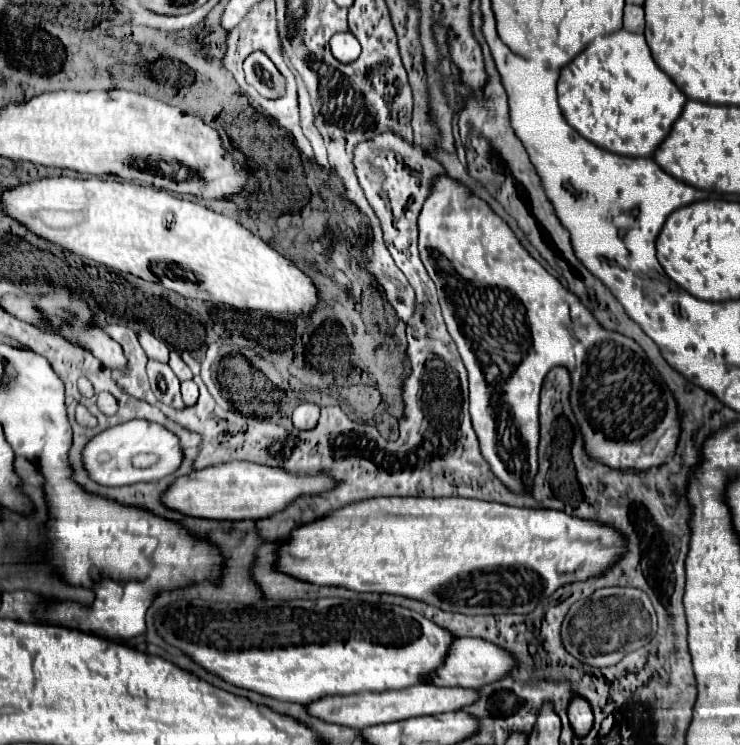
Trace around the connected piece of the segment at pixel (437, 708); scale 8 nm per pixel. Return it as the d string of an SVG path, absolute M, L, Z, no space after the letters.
M413 685L411 689L401 689L399 693L355 693L355 697L323 697L323 701L313 701L305 705L311 717L317 717L327 723L337 723L353 729L363 729L377 723L387 721L401 721L407 717L419 715L435 715L447 711L459 711L465 705L477 701L475 689L461 689L461 687L435 687L435 685Z

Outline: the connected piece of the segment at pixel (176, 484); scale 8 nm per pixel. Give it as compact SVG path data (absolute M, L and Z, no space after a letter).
M231 461L205 467L201 471L191 471L189 475L175 479L167 491L161 493L161 503L171 511L179 511L187 517L197 519L263 519L285 509L285 505L295 501L299 495L319 495L323 491L329 491L333 485L335 481L327 475L299 477L283 469L271 469L249 461Z

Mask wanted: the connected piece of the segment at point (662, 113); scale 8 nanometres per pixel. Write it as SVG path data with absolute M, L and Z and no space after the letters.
M625 29L597 37L583 53L579 53L579 57L575 57L575 61L567 63L559 71L557 95L565 121L577 133L611 153L629 157L653 157L653 151L669 133L673 121L681 115L687 101L675 83L653 61L645 37L641 33L629 33Z

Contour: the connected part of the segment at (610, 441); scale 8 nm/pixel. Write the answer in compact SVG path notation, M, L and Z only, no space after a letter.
M439 177L439 181L433 183L433 193L427 197L423 211L419 215L419 251L421 251L421 261L429 273L429 277L435 281L437 285L437 293L439 293L439 301L441 301L441 309L443 309L443 317L449 329L449 335L453 337L453 341L459 347L461 359L465 363L465 369L469 373L469 413L471 413L471 421L473 421L473 429L479 437L479 449L481 455L485 457L485 461L491 465L491 471L495 473L495 477L499 477L503 481L503 485L507 489L511 489L513 493L521 495L521 493L529 493L531 491L531 481L537 475L539 463L537 463L537 445L539 445L539 419L537 419L537 411L539 411L539 383L543 383L543 377L547 375L549 369L563 365L571 371L571 407L573 413L581 425L581 431L585 435L585 449L591 457L595 457L597 461L603 461L605 465L613 467L613 469L649 469L649 467L657 467L661 463L665 463L669 457L673 457L675 453L675 445L679 439L679 415L677 415L677 403L671 397L671 393L667 391L663 379L659 377L659 373L655 371L655 367L649 363L649 359L645 357L643 349L639 349L639 345L635 345L633 339L623 337L619 333L609 333L603 327L597 325L595 317L589 313L589 309L585 309L583 305L579 305L581 301L569 293L553 275L549 275L517 241L515 233L509 229L509 225L497 217L489 205L485 201L481 201L475 195L469 195L469 191L449 179L449 177Z

